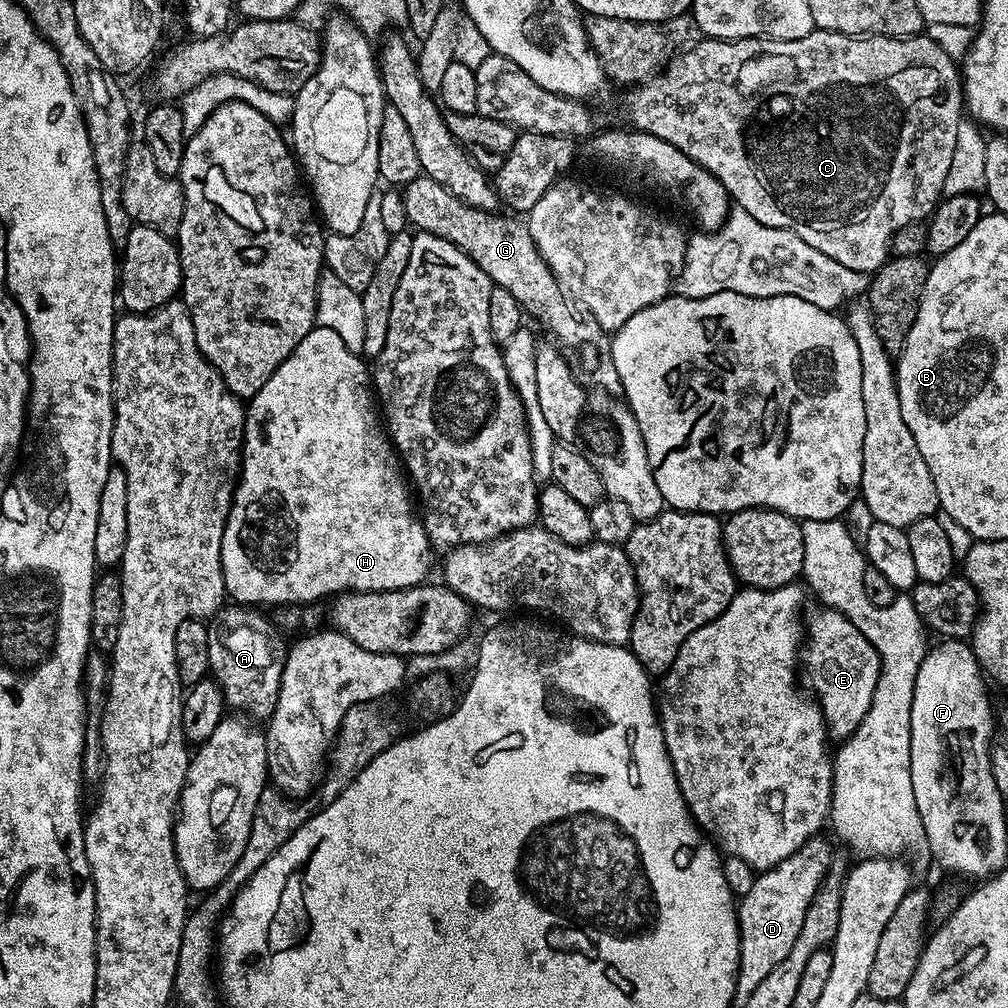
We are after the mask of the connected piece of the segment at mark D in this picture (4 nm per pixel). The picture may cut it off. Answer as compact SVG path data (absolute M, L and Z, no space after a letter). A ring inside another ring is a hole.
M821 838L807 840L793 856L787 856L782 862L778 862L772 868L763 869L760 876L752 884L752 889L744 896L744 901L739 901L736 909L736 920L740 923L740 969L736 975L736 999L737 1005L743 1006L746 998L754 994L754 990L794 950L794 942L798 942L798 930L802 930L802 922L806 922L806 910L814 898L814 894L825 883L824 875L828 872L828 863L832 860L832 848Z

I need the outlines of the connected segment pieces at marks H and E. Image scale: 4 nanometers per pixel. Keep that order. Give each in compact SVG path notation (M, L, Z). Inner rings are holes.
M313 327L312 331L306 334L306 338L302 338L302 342L298 342L298 346L287 356L278 366L278 370L274 370L272 377L266 382L266 386L262 386L262 390L258 390L258 394L251 397L246 404L246 415L244 418L244 443L242 445L242 467L238 477L236 491L232 497L232 509L228 511L228 520L224 524L224 533L222 534L222 546L220 547L220 561L222 562L222 570L224 571L224 591L229 597L232 596L237 605L240 606L264 606L260 604L276 604L275 606L300 606L305 602L303 600L316 600L319 596L324 596L327 592L331 594L343 594L349 590L354 592L393 592L399 588L415 588L416 585L425 583L429 579L428 576L428 548L430 549L430 539L428 537L427 527L423 523L416 521L416 516L412 513L412 504L408 501L408 488L405 477L402 475L402 464L399 459L391 460L388 456L372 456L372 444L376 448L388 448L390 444L389 437L386 435L385 429L382 427L381 417L378 415L377 405L374 403L374 392L370 387L370 368L363 364L365 361L361 359L357 353L352 352L346 346L346 342L342 342L342 338L338 338L338 334L334 334L334 330L329 328Z
M820 610L806 620L808 680L822 701L824 723L833 737L847 738L866 718L880 677L880 655L850 621L835 610Z

